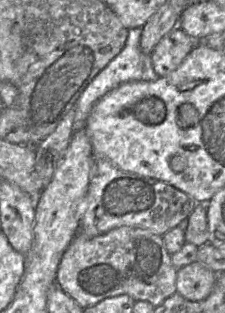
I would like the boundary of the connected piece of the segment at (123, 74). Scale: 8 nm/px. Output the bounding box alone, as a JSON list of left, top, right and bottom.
[74,28,158,132]

